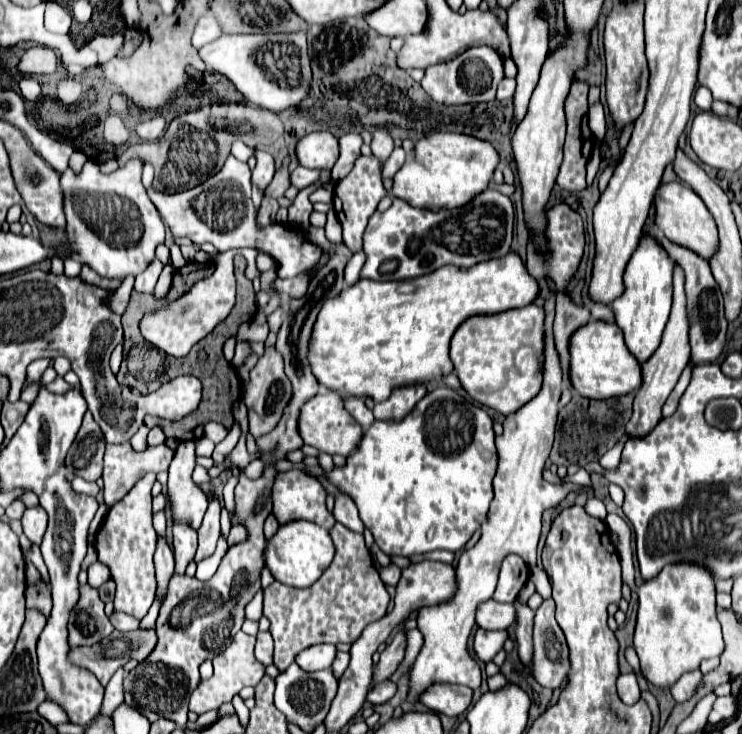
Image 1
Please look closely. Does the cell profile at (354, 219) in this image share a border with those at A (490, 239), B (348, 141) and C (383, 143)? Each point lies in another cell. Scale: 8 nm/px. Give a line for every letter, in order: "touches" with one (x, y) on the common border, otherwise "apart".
A: touches (365, 229)
B: touches (350, 168)
C: touches (378, 157)

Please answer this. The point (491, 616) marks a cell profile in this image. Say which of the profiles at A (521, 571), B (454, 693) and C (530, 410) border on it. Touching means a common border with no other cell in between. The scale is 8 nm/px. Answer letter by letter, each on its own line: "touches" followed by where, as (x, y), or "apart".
A: touches (501, 601)
B: apart
C: touches (477, 607)

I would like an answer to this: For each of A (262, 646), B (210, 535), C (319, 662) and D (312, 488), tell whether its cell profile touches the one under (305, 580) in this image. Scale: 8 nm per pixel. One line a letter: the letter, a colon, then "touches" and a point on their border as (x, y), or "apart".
A: apart
B: apart
C: apart
D: touches (308, 521)

